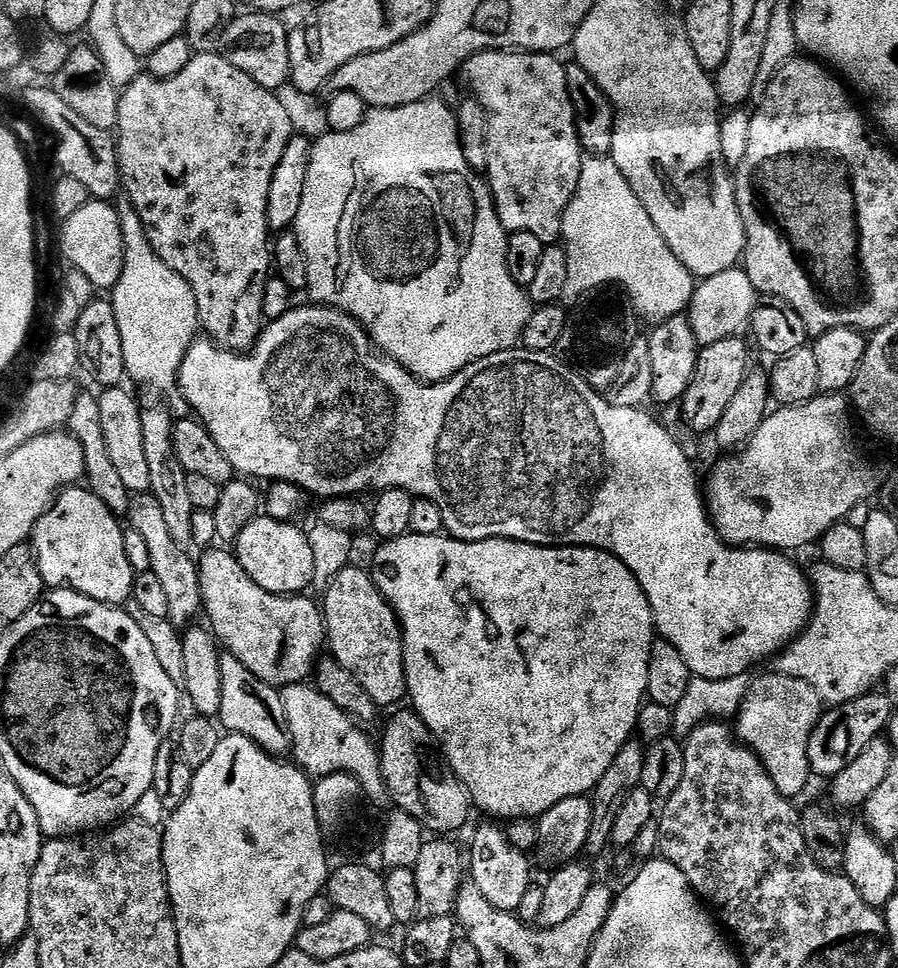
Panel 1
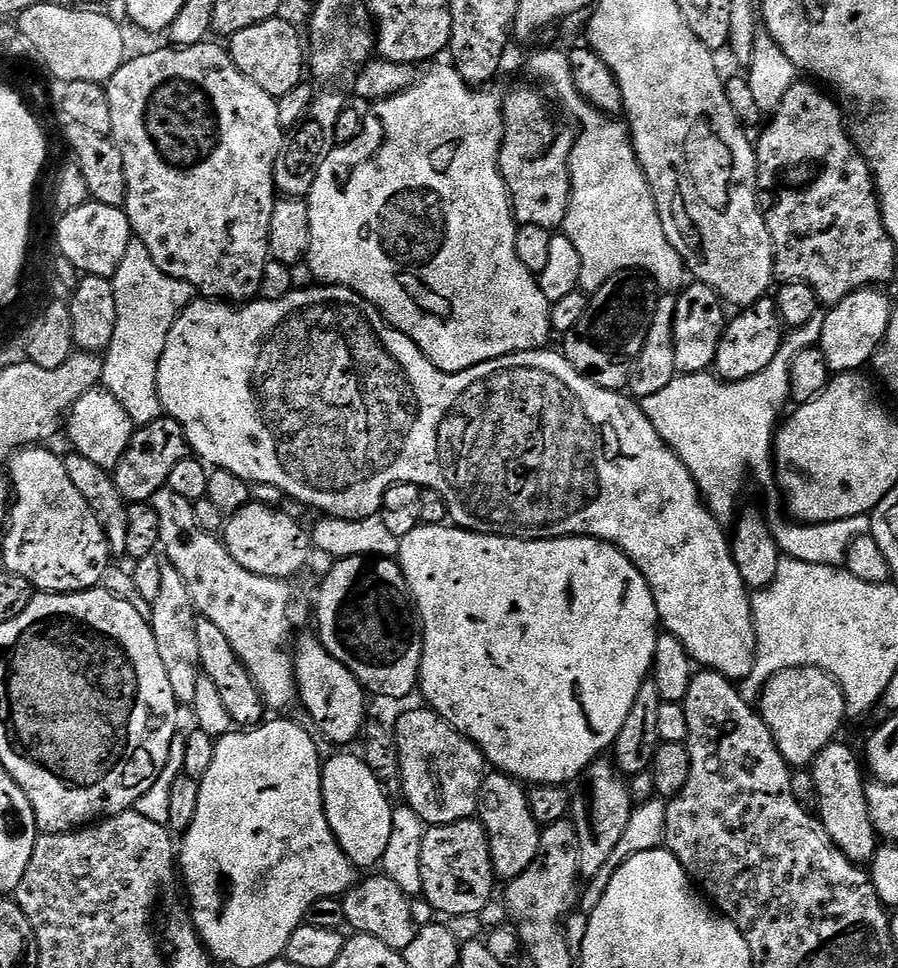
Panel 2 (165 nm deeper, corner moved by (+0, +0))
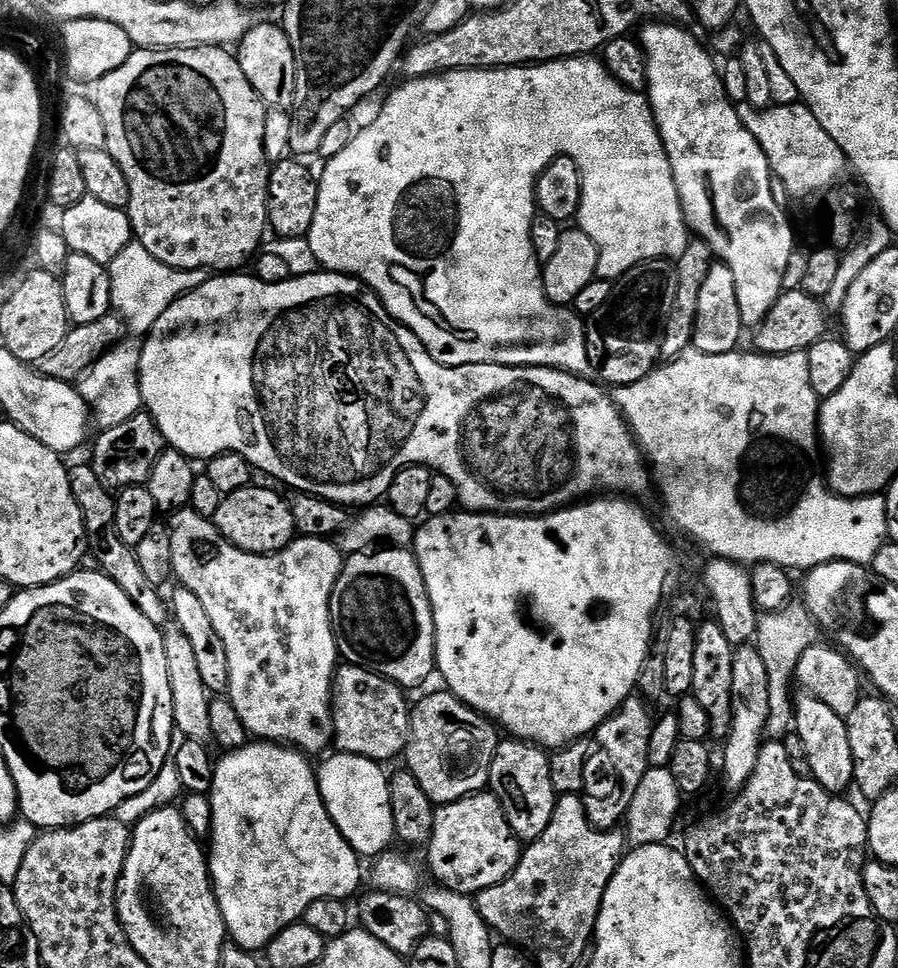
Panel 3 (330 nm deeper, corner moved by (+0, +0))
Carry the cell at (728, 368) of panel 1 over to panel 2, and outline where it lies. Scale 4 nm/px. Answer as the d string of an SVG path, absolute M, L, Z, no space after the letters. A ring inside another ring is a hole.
M765 298L754 302L750 307L737 311L737 316L727 321L722 336L722 342L718 344L718 354L714 365L715 375L720 379L745 380L754 374L764 372L770 362L774 362L774 354L784 345L786 325L775 299Z

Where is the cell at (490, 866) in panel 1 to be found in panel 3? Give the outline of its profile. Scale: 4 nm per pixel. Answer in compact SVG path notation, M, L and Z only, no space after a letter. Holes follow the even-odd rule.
M501 739L490 766L488 788L498 798L502 814L506 814L506 822L510 822L510 830L520 841L534 841L550 826L558 794L554 782L550 782L550 756L545 749L526 740Z

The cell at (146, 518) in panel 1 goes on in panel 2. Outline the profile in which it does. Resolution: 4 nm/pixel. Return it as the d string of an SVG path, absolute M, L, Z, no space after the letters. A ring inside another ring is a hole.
M167 562L162 563L161 588L158 598L154 598L152 610L150 623L154 642L158 642L158 655L162 657L166 678L170 678L170 690L174 690L177 705L191 706L195 700L198 678L202 674L198 658L198 613L182 574L178 574L178 570Z

